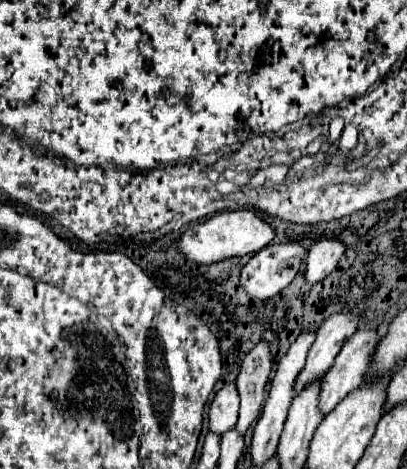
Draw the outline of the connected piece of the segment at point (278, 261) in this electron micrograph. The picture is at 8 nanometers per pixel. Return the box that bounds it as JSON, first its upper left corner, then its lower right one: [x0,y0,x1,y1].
[240,243,304,301]

